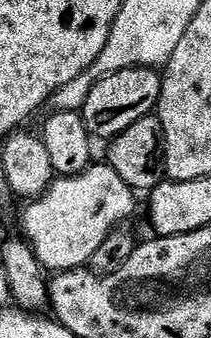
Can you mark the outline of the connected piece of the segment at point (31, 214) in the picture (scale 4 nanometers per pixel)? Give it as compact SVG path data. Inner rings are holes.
M108 163L90 164L84 173L74 177L58 176L53 185L42 197L30 200L25 209L24 240L32 246L38 260L46 270L64 271L66 269L84 269L96 258L99 247L133 213L137 201L135 190Z

